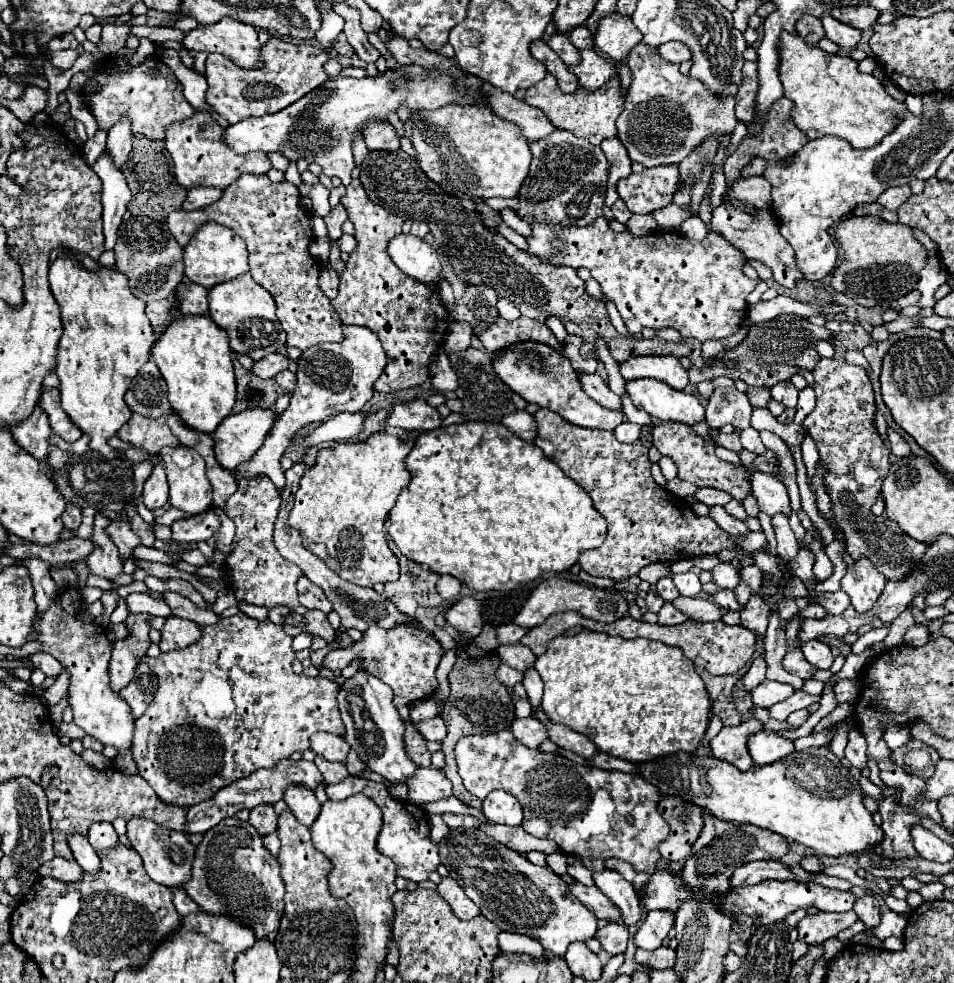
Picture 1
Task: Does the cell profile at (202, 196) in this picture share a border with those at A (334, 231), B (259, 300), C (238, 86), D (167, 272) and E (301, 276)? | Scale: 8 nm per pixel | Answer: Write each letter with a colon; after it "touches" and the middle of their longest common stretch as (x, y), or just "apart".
A: apart
B: apart
C: apart
D: apart
E: touches (206, 206)

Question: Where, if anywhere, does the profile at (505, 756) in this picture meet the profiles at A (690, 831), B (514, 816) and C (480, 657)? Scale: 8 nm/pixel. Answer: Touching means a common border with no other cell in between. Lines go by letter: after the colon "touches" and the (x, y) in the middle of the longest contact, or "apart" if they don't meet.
A: touches (668, 828)
B: touches (513, 796)
C: touches (456, 760)

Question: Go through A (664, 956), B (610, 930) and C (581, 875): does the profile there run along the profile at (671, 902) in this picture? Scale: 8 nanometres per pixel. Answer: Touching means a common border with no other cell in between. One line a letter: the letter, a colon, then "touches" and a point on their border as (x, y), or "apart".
A: apart
B: apart
C: apart

